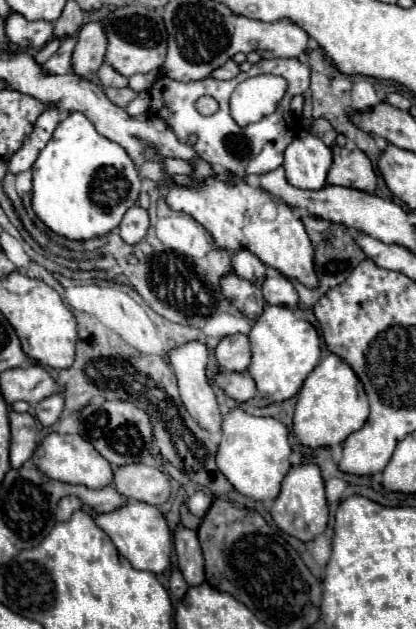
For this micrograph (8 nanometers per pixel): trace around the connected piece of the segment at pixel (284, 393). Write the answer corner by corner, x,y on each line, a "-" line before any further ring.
266,305
248,339
252,347
248,373
252,375
260,397
266,397
272,403
282,403
294,397
320,359
320,337
316,329
308,321
296,319
294,311
288,307

